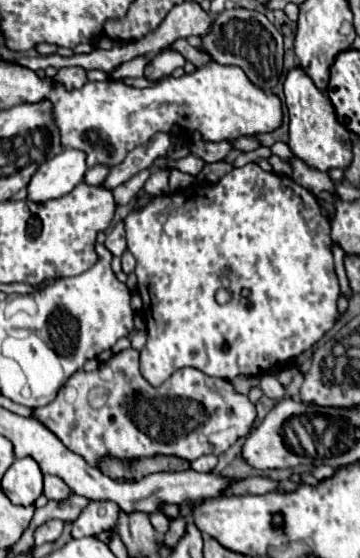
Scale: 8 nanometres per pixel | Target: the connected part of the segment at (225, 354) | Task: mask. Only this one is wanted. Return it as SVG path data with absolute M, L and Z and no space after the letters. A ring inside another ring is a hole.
M249 163L245 167L233 169L231 173L221 177L219 183L215 183L215 185L191 187L187 191L169 193L169 195L163 195L163 197L157 197L157 199L147 199L145 195L141 195L137 199L137 209L139 211L131 211L125 217L125 235L127 235L129 251L137 259L135 273L137 273L137 279L139 279L139 295L141 295L141 299L149 301L147 307L145 307L147 343L141 349L141 373L151 385L161 385L173 371L177 371L181 367L195 367L195 369L199 369L207 375L223 377L223 379L229 379L229 381L233 381L241 373L257 373L257 375L267 373L271 367L275 367L279 363L285 363L285 361L297 357L299 353L311 349L337 323L337 317L339 317L339 309L337 309L339 285L337 285L337 275L335 275L335 269L333 269L329 221L319 213L317 199L307 189L297 185L291 177L277 175L277 173L265 173L255 163ZM243 285L251 289L249 299L241 297ZM221 287L231 291L231 301L225 303L225 305L219 305L215 301L215 293Z

